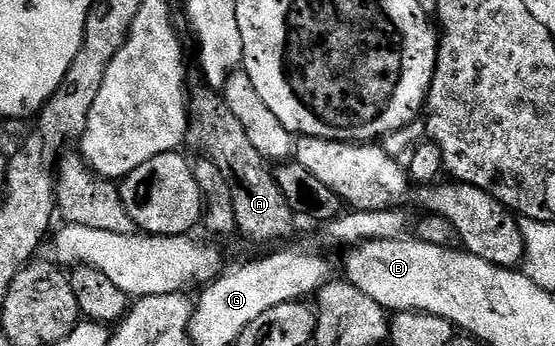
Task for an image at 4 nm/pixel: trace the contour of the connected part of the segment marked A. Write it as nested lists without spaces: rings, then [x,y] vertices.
[[[209,87],[191,88],[188,93],[188,108],[190,111],[189,144],[198,145],[205,160],[216,163],[220,167],[224,179],[228,179],[228,187],[232,187],[232,207],[236,207],[236,223],[238,233],[250,241],[259,241],[266,245],[269,241],[282,241],[294,233],[296,214],[288,207],[288,199],[284,199],[284,191],[274,178],[274,169],[265,157],[252,147],[244,127],[228,111],[228,103],[221,92]]]

